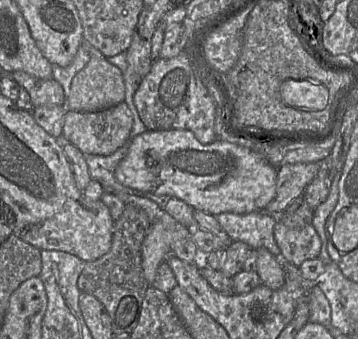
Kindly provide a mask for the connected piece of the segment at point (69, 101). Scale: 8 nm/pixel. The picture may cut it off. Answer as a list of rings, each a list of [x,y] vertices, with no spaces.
[[[83,39],[81,47],[90,54],[91,58],[71,81],[70,93],[65,98],[66,109],[79,112],[96,112],[123,102],[125,99],[125,86],[120,69],[109,63],[107,58],[102,56],[103,54],[88,41]]]

